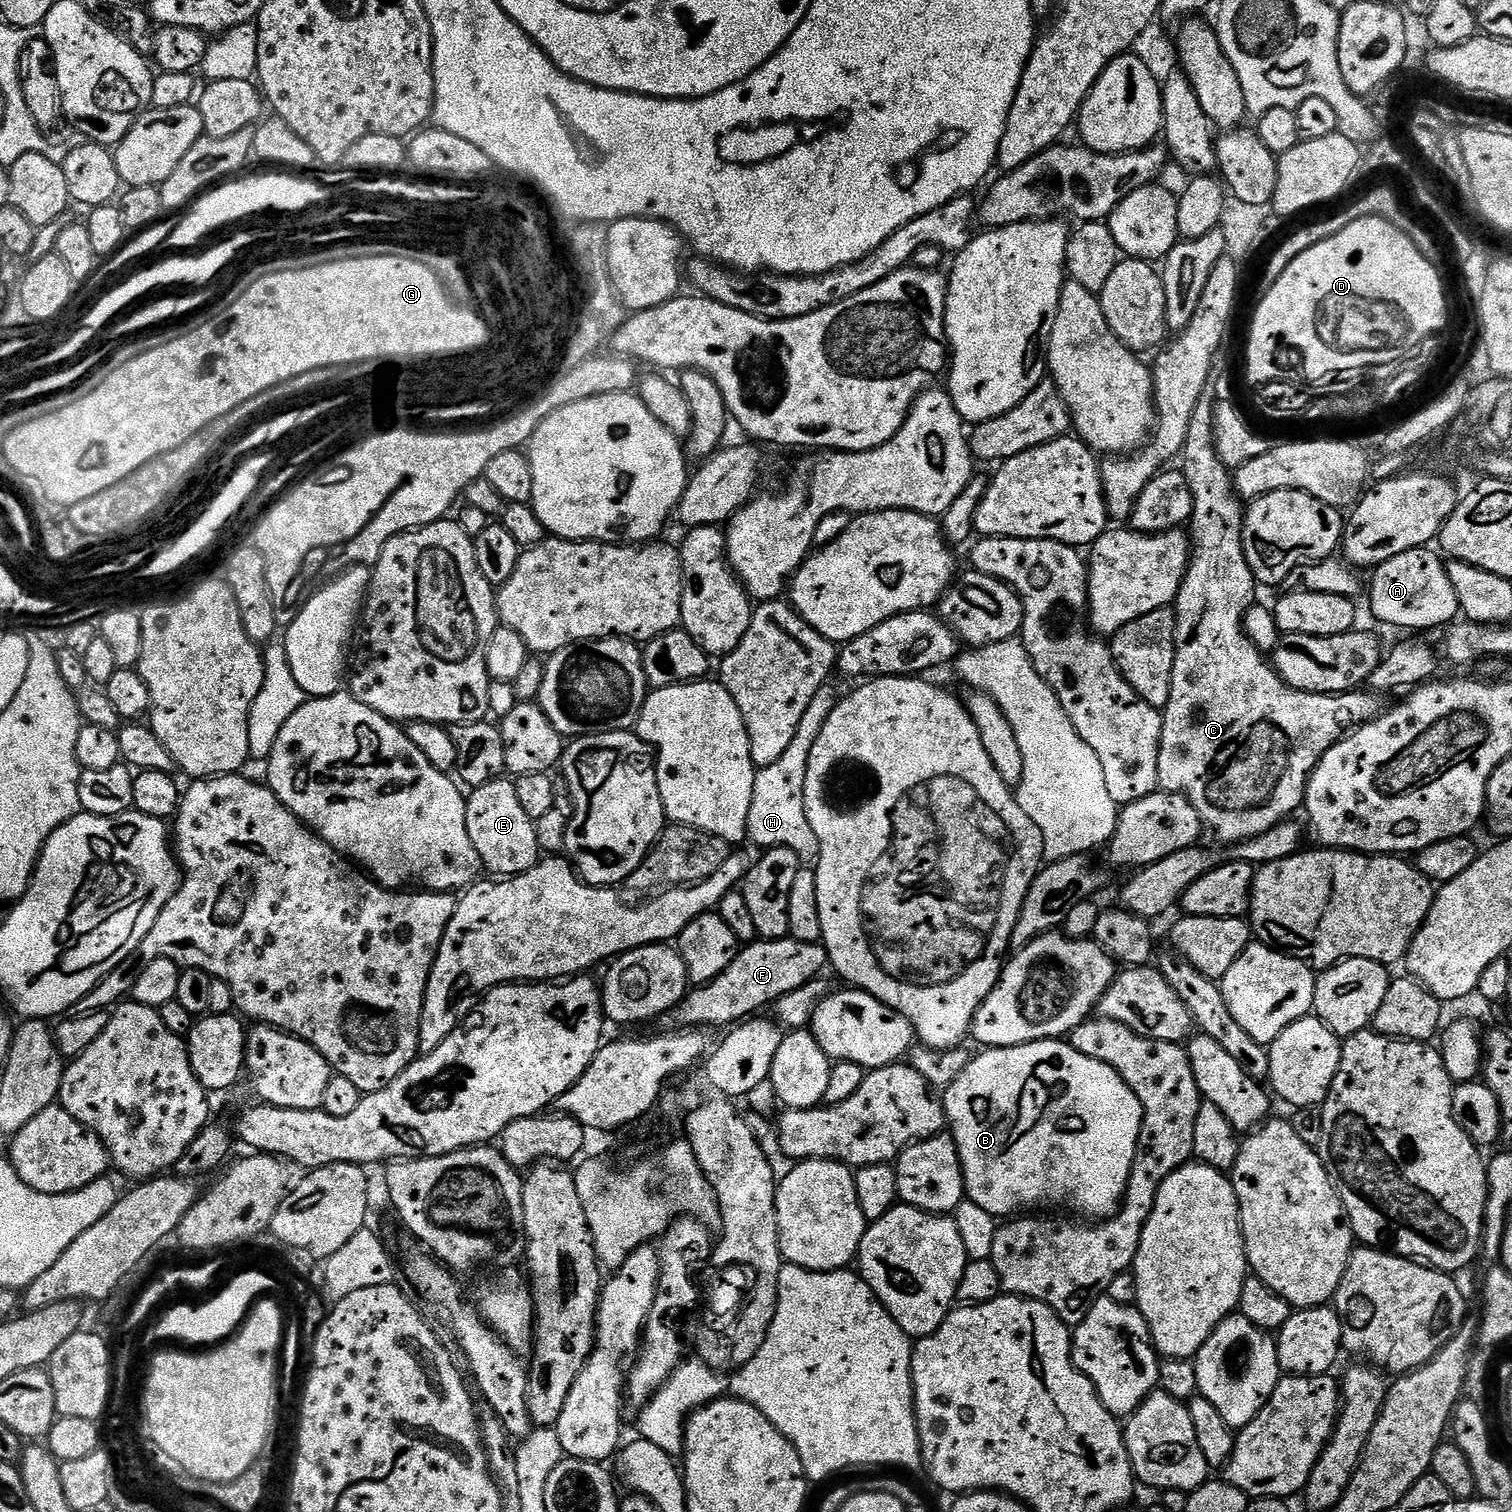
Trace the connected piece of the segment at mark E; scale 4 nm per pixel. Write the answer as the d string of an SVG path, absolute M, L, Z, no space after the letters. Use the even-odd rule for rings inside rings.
M511 779L491 780L486 786L473 788L467 793L466 830L470 830L470 842L478 850L481 865L488 868L493 877L521 876L541 859L542 853L536 837L536 825L518 803L518 790Z

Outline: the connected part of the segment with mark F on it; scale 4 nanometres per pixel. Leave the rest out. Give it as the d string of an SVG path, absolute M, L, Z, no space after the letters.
M791 938L782 940L757 939L755 942L741 947L740 951L736 953L734 962L730 962L730 966L726 966L726 970L722 970L722 974L718 974L718 978L693 987L684 999L671 1012L667 1013L666 1020L672 1023L669 1025L680 1030L709 1030L708 1028L724 1027L727 1029L729 1026L735 1026L755 1017L759 1013L756 1012L759 1008L764 1008L767 1004L768 1007L775 1005L776 1001L781 1000L786 994L806 986L823 973L820 972L823 968L827 969L828 967L827 950L822 943L798 942Z

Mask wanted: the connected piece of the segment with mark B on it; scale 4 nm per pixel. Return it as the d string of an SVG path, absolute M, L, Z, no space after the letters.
M1063 1039L1035 1040L1029 1044L1019 1044L1009 1048L985 1047L980 1053L973 1055L968 1064L954 1078L949 1088L943 1089L942 1103L944 1118L950 1129L952 1141L956 1144L956 1153L960 1156L960 1165L964 1171L964 1190L967 1199L973 1200L982 1210L986 1210L997 1218L1012 1218L1017 1214L1024 1214L1027 1208L1036 1208L1039 1204L1049 1204L1052 1208L1068 1207L1070 1211L1080 1216L1089 1216L1092 1222L1103 1222L1109 1216L1116 1215L1128 1191L1128 1179L1134 1166L1136 1157L1136 1143L1140 1141L1140 1127L1144 1124L1144 1107L1142 1102L1124 1083L1122 1077L1110 1066L1098 1062L1094 1058L1086 1058L1078 1050L1074 1050L1071 1043Z

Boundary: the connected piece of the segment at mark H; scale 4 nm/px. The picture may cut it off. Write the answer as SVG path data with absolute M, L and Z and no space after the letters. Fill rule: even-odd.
M831 683L823 684L818 690L818 694L814 694L810 706L806 706L806 714L802 714L802 722L798 722L798 731L794 733L794 738L790 742L786 754L782 754L782 758L778 758L778 762L774 762L766 770L768 780L757 778L754 782L754 798L750 802L747 839L749 841L753 840L758 846L757 849L789 848L794 850L794 854L802 862L812 862L817 859L819 838L810 828L810 823L806 820L806 811L803 810L805 805L806 766L810 762L810 750L814 750L814 742L818 742L818 734L822 734L822 726L826 726L826 718L830 718L830 714L838 703L838 695L836 696L832 687Z

